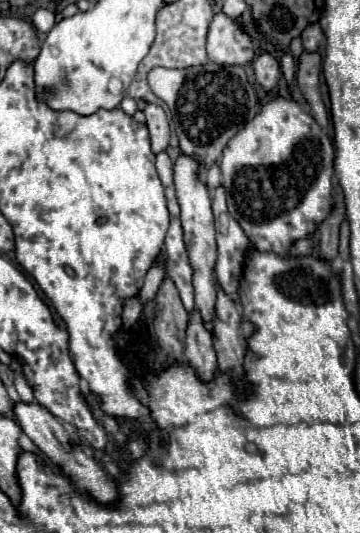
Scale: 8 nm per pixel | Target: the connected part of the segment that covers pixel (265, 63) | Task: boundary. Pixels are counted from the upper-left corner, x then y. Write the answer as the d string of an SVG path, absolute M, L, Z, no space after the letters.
M262 53L254 61L254 73L256 73L256 81L262 85L262 89L270 91L280 77L280 65L270 53Z

